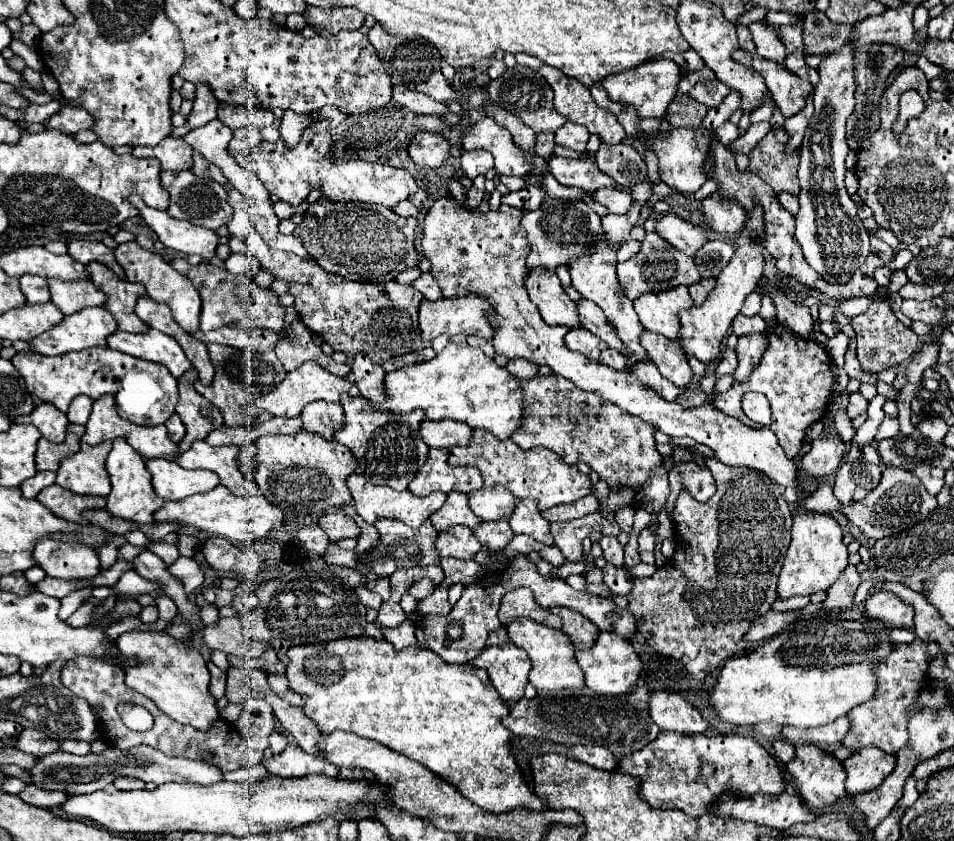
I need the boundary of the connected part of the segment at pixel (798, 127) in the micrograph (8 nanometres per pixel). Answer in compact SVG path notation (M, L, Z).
M810 97L806 99L806 105L802 109L802 113L796 113L794 117L788 117L786 119L786 131L790 133L790 141L786 145L786 151L794 151L794 149L800 149L800 143L802 143L802 137L804 137L804 131L808 127L808 121L812 117L812 105L810 105Z

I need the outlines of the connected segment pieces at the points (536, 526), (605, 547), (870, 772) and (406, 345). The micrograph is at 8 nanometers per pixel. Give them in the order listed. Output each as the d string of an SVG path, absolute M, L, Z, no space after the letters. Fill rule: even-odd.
M520 501L510 517L510 527L514 533L524 533L534 537L544 545L552 545L550 537L550 523L540 515L534 501Z
M602 537L600 539L600 547L604 551L604 559L616 567L624 565L624 551L622 545L618 543L616 537Z
M868 745L860 751L854 751L842 765L848 775L846 791L850 795L858 795L870 789L876 789L884 777L894 769L894 757L884 753L882 749Z
M254 231L246 239L246 247L248 255L258 257L264 269L290 283L290 293L296 297L294 307L308 329L322 335L334 351L344 351L348 359L356 353L366 353L374 363L384 363L390 357L430 345L420 337L418 329L418 305L424 297L412 285L400 285L396 281L384 285L362 283L326 273L316 261L304 261L292 253L272 251Z

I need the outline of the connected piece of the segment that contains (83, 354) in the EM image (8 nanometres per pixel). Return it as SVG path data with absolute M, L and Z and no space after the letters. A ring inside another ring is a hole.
M82 349L72 351L58 357L44 357L34 351L20 351L12 359L14 367L26 381L26 389L32 397L40 401L52 403L60 411L68 411L68 405L78 395L88 395L90 399L98 399L104 393L116 395L118 413L138 425L162 425L174 413L178 403L178 387L176 379L170 371L158 363L144 361L138 357L130 357L126 353L118 353L116 349Z

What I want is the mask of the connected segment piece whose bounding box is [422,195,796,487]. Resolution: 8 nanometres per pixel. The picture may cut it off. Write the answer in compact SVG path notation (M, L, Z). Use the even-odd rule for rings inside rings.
M442 195L438 197L432 207L426 211L424 223L422 223L422 257L430 261L432 269L430 273L436 277L442 295L444 291L460 291L460 295L480 295L484 297L492 309L494 315L490 315L490 325L494 329L494 337L492 337L492 345L496 349L498 355L504 355L508 359L528 359L536 365L548 365L554 373L570 379L576 387L586 389L586 391L594 391L598 395L602 395L604 399L612 401L614 405L618 405L620 409L624 409L630 415L636 415L652 425L656 425L660 431L664 431L670 437L690 437L696 443L704 443L710 449L714 449L716 459L720 459L722 463L730 465L730 467L748 467L748 469L756 469L766 473L772 481L784 485L784 487L796 487L796 461L788 459L782 453L782 447L778 445L778 439L774 437L774 433L770 429L754 429L744 425L742 421L738 421L736 417L730 417L726 413L722 413L720 409L714 409L714 405L700 405L700 407L690 407L684 409L678 403L668 403L664 401L658 393L654 393L648 387L642 387L638 383L636 377L632 377L626 371L614 371L598 361L590 361L588 357L582 357L582 353L574 353L570 349L566 349L564 345L564 335L570 331L566 327L560 325L548 325L546 321L542 321L542 315L538 313L538 307L530 301L528 291L524 287L524 281L528 277L528 267L526 267L526 257L530 253L530 245L526 245L526 231L522 229L522 213L516 207L510 205L500 205L496 211L488 211L488 213L480 213L480 211L468 211L464 207L460 207L456 203L454 197L450 195Z

